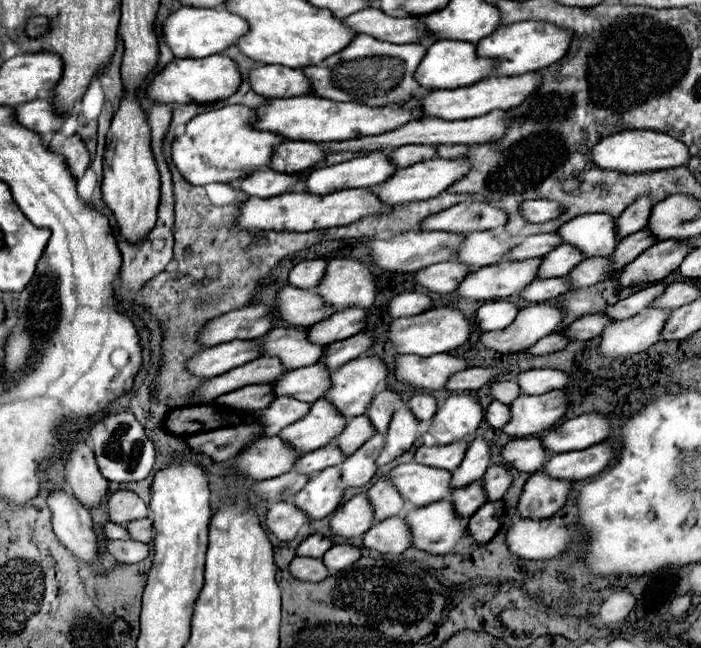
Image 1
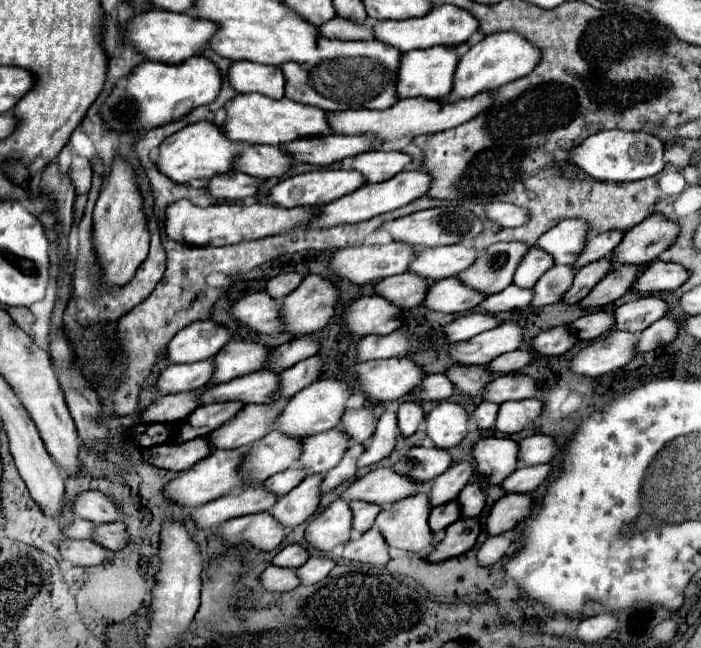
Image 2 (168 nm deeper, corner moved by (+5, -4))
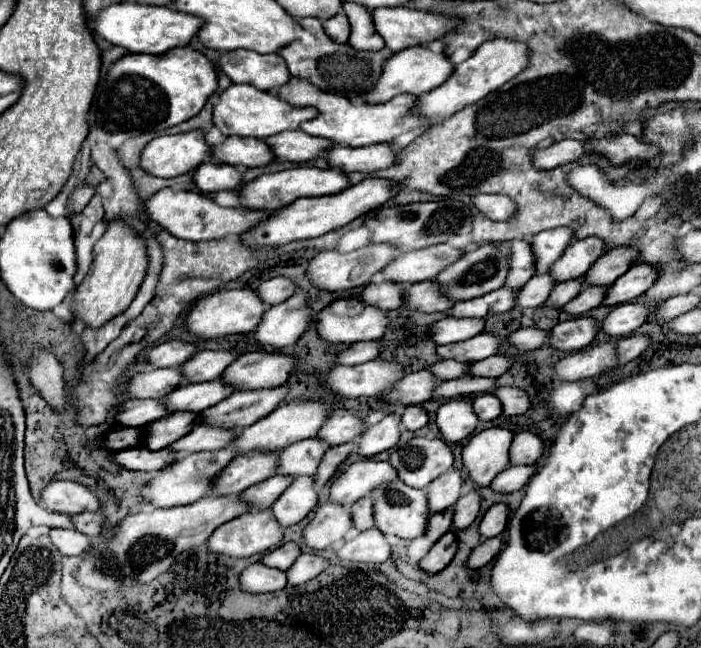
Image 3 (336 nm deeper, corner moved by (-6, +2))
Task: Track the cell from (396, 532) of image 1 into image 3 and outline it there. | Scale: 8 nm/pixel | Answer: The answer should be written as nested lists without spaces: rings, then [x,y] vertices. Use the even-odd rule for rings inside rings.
[[[371,528],[361,532],[357,538],[345,542],[337,550],[339,560],[345,562],[365,562],[365,564],[379,564],[391,556],[391,546],[385,542],[385,536]]]

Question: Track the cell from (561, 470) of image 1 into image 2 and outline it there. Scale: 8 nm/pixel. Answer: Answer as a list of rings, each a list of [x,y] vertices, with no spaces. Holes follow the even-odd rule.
[[[552,464],[522,466],[516,472],[512,472],[512,476],[508,476],[508,480],[502,482],[502,488],[506,492],[532,492],[542,482],[546,482],[550,472],[552,472]]]

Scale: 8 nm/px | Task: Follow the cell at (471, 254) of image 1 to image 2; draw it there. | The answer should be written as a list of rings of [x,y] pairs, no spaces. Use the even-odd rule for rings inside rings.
[[[464,244],[424,248],[412,260],[410,272],[416,272],[430,280],[440,280],[468,270],[474,264],[476,256],[478,252],[472,246],[464,246]]]

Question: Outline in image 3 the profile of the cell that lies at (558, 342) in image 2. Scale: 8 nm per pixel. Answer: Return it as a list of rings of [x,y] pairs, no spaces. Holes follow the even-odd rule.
[[[521,328],[521,330],[515,330],[507,336],[507,342],[511,346],[515,346],[517,350],[535,350],[535,348],[541,348],[547,344],[547,332],[543,330],[537,330],[537,328]]]

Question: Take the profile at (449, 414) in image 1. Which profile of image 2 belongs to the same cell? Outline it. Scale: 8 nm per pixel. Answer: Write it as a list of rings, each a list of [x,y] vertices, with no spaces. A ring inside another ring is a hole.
[[[440,402],[426,416],[426,434],[434,440],[436,448],[448,450],[464,440],[468,434],[468,414],[460,404]]]

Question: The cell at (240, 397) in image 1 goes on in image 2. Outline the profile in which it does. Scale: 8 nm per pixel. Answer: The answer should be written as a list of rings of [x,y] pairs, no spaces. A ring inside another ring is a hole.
[[[212,402],[212,404],[204,404],[196,408],[192,416],[180,422],[184,424],[184,428],[180,428],[180,440],[176,442],[192,440],[198,436],[208,436],[210,432],[214,432],[216,428],[232,420],[242,408],[244,408],[242,402]]]

